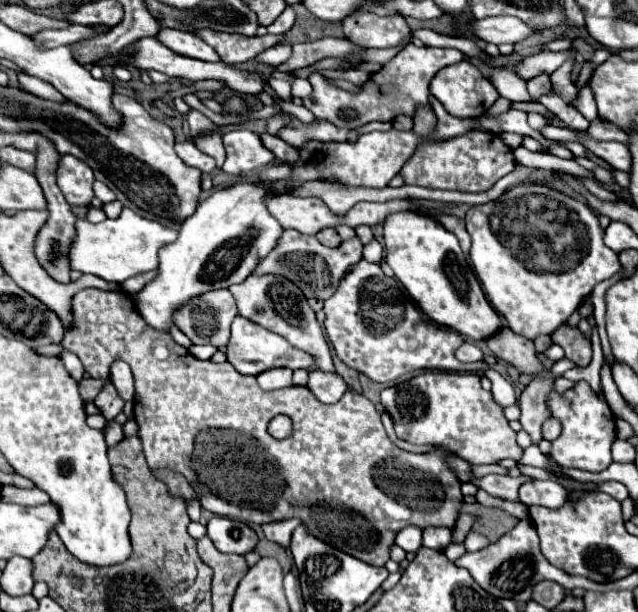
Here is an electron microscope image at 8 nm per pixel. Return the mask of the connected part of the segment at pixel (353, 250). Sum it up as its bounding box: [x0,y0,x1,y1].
[256,229,362,299]

